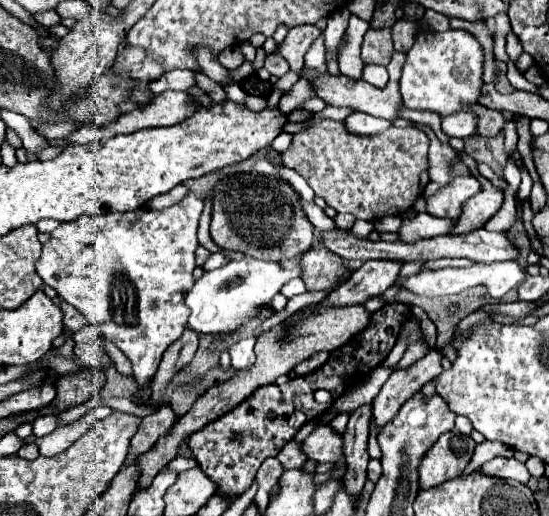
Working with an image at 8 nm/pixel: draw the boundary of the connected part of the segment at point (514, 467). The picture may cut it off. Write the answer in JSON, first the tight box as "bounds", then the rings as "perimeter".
{"bounds":[481,458,531,484],"perimeter":[[[493,458],[493,460],[485,462],[481,466],[481,470],[485,474],[497,476],[497,478],[511,478],[511,480],[517,480],[521,484],[527,484],[531,478],[527,466],[515,458]]]}

